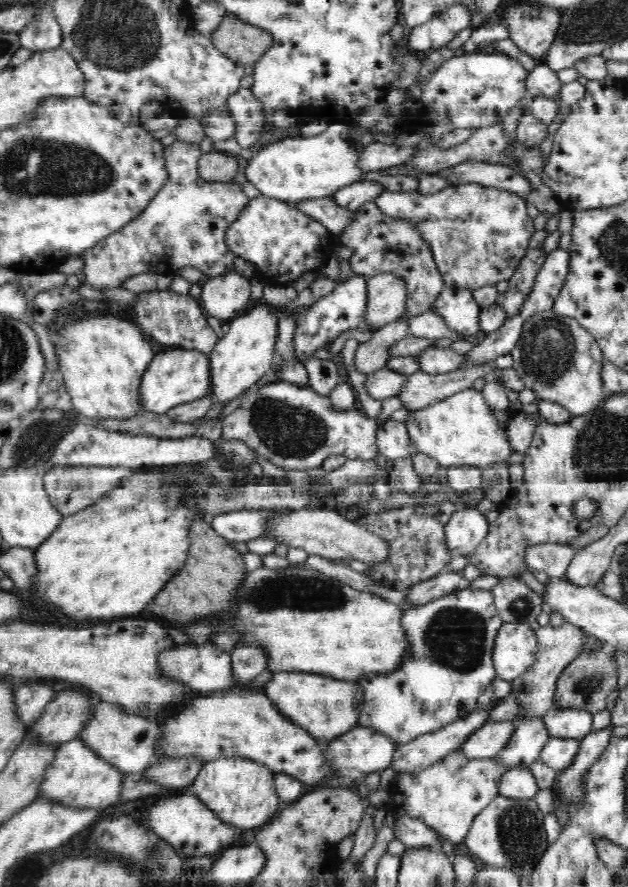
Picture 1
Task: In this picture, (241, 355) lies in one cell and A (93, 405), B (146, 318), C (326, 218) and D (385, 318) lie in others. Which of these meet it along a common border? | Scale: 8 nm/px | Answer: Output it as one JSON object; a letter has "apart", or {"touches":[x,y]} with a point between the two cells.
{"A":"apart","B":{"touches":[213,348]},"C":"apart","D":"apart"}

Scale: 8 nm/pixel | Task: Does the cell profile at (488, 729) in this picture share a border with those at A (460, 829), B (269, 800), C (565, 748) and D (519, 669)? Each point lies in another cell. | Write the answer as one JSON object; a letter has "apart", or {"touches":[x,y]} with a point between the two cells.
{"A":{"touches":[473,757]},"B":"apart","C":"apart","D":"apart"}

